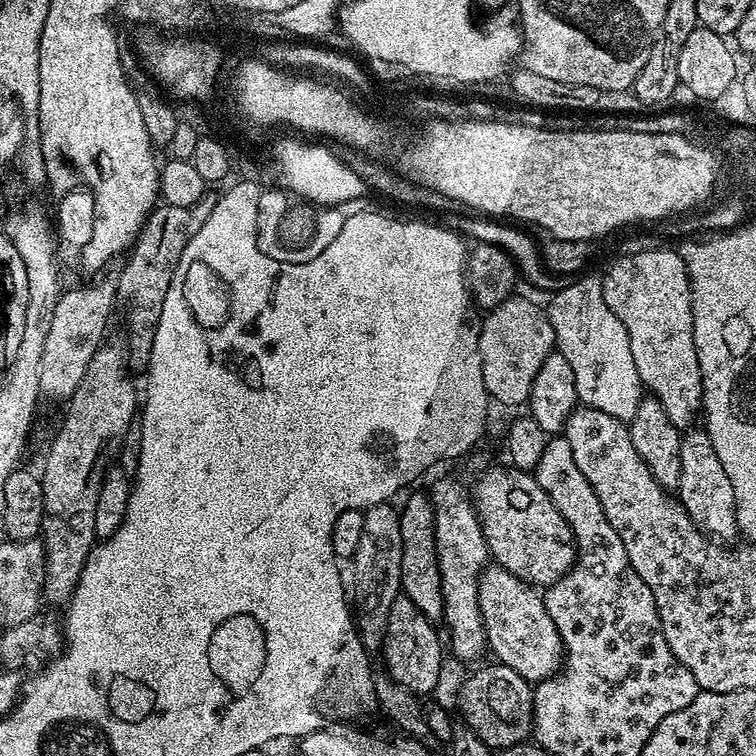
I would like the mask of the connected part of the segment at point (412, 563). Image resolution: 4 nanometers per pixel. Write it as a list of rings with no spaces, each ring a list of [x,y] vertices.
[[[416,492],[404,508],[399,509],[401,534],[404,539],[404,549],[401,558],[401,584],[400,591],[426,618],[433,622],[439,621],[439,616],[445,615],[444,593],[440,587],[440,567],[436,561],[436,532],[434,526],[434,510],[432,509],[432,497]]]

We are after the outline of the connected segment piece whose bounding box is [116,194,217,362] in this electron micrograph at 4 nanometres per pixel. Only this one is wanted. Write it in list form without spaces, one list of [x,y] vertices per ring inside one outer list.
[[[206,194],[194,206],[170,206],[161,203],[153,208],[148,219],[140,228],[140,235],[127,253],[128,265],[121,270],[116,280],[117,297],[123,298],[124,316],[128,319],[128,340],[126,347],[129,357],[146,362],[152,357],[152,343],[158,326],[158,318],[162,318],[162,302],[166,302],[166,290],[170,290],[170,282],[174,279],[174,270],[178,270],[178,262],[182,262],[182,250],[206,226],[206,218],[214,210],[217,197]]]

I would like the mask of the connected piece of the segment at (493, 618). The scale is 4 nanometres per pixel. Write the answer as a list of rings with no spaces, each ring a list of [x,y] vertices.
[[[492,562],[480,573],[478,582],[478,606],[484,619],[484,635],[487,647],[497,661],[510,670],[518,670],[522,678],[530,682],[547,680],[562,667],[564,643],[560,641],[554,618],[544,605],[544,597],[535,587],[527,584],[501,566]]]

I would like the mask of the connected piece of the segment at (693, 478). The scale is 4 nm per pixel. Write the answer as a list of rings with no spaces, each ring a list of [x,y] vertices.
[[[692,426],[680,438],[680,486],[678,499],[684,505],[690,518],[700,531],[720,542],[732,542],[737,539],[736,503],[734,486],[730,486],[730,477],[722,470],[722,461],[714,451],[714,442],[710,442],[707,431],[700,426]]]

